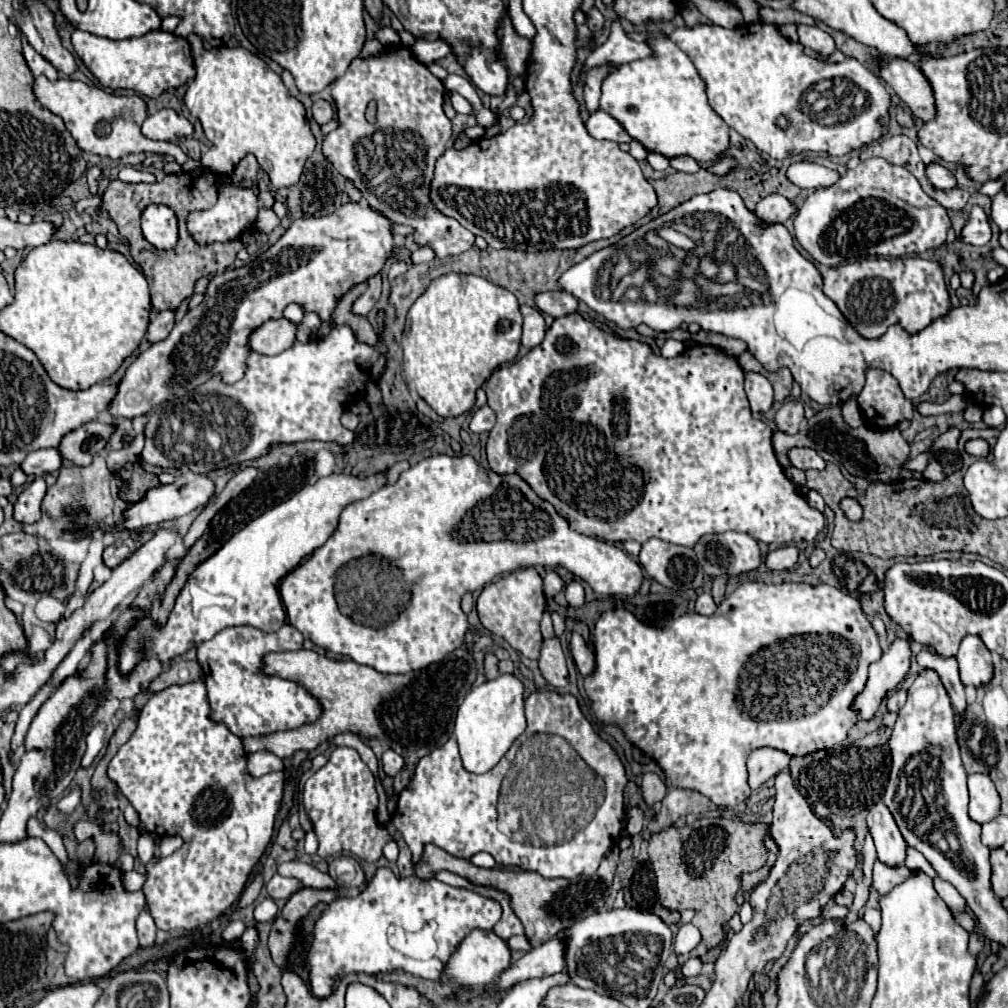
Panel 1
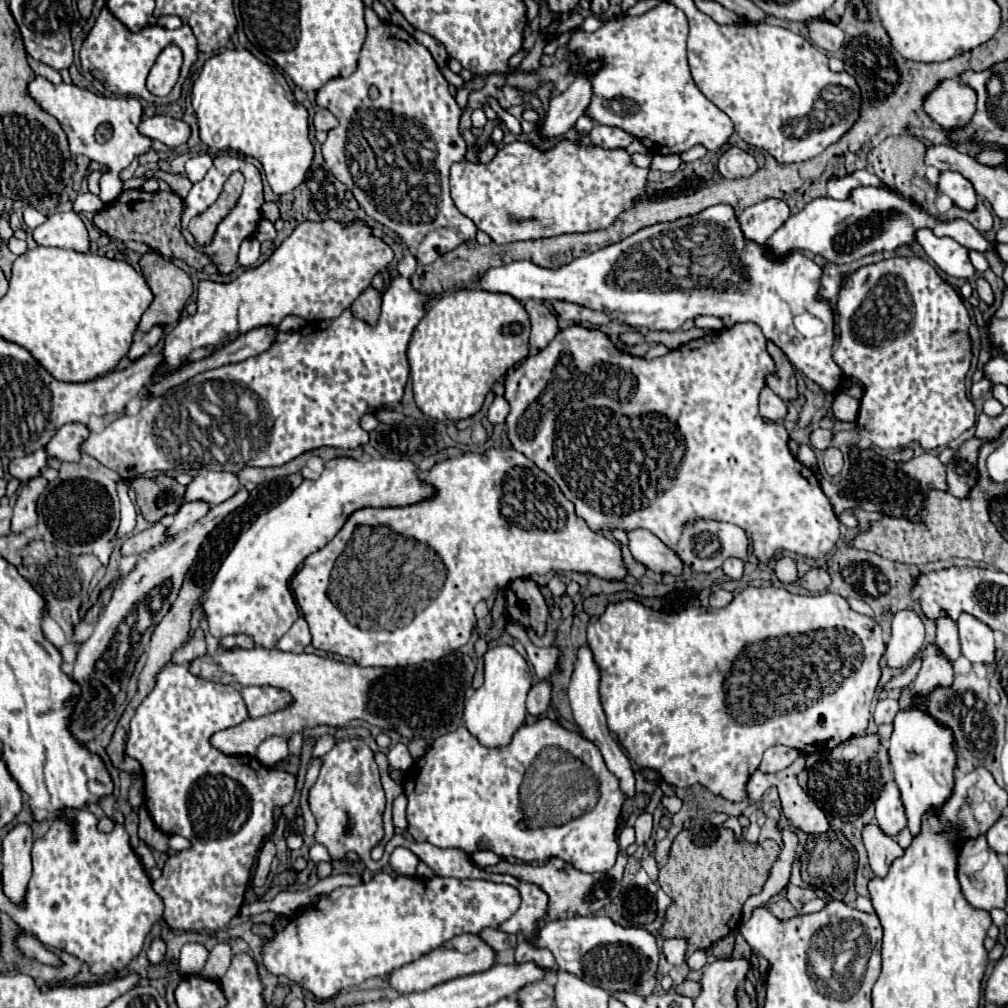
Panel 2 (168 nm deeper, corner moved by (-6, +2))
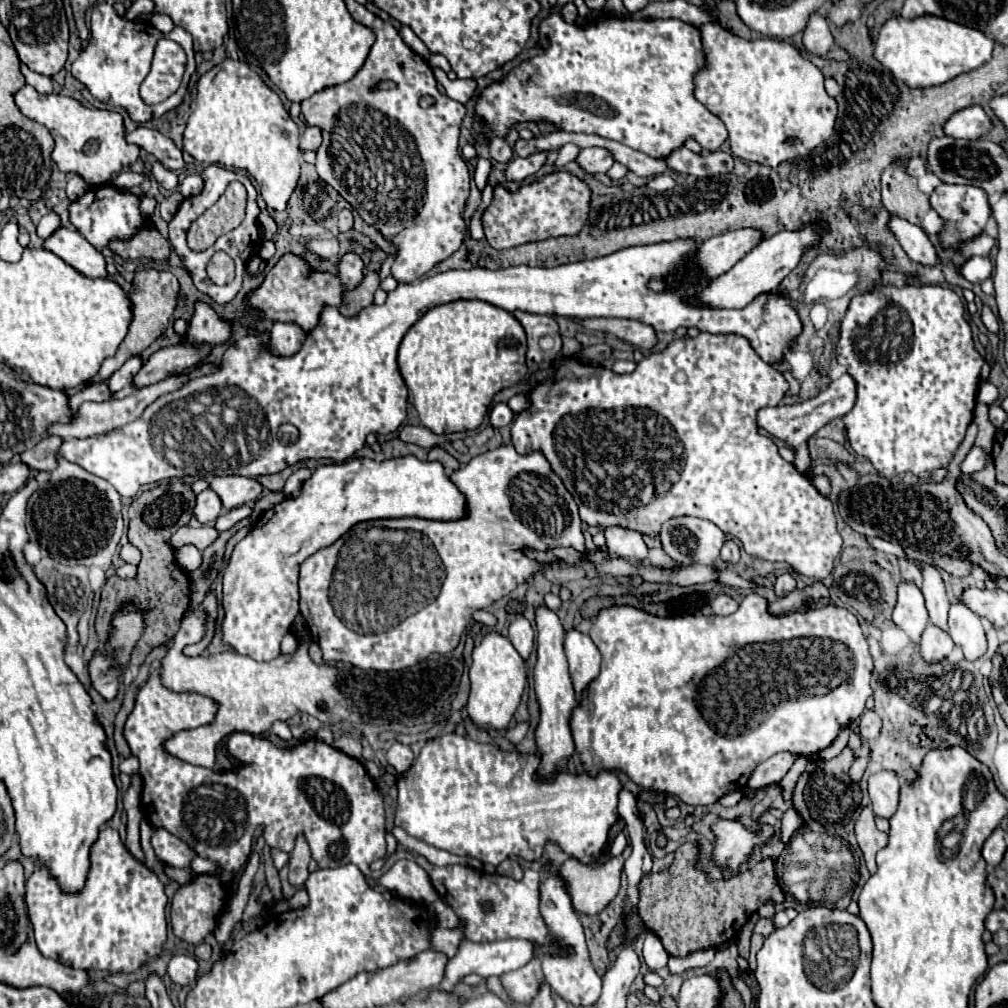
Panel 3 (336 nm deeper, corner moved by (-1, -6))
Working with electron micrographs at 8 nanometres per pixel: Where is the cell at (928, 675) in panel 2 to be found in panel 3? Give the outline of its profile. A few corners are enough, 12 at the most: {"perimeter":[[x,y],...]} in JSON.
{"perimeter":[[927,625],[921,635],[925,663],[941,663],[953,651],[951,637]]}

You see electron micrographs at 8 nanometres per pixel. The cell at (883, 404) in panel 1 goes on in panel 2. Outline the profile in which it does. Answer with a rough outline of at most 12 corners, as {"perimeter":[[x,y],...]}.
{"perimeter":[[920,257],[864,265],[834,361],[856,431],[946,447],[976,421],[970,315]]}

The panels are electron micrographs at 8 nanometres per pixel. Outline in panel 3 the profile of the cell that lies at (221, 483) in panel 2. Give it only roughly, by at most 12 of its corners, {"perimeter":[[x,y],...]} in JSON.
{"perimeter":[[229,475],[209,481],[223,511],[255,501],[261,485],[255,479]]}

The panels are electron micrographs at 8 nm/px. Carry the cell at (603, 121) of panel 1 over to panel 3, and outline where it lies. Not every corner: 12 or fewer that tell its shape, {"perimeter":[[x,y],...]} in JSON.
{"perimeter":[[587,147],[577,163],[589,173],[607,173],[615,163],[611,151]]}

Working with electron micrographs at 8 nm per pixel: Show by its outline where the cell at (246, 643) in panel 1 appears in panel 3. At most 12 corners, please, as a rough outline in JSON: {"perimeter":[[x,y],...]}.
{"perimeter":[[287,633],[281,643],[283,655],[293,655],[299,649],[299,639]]}

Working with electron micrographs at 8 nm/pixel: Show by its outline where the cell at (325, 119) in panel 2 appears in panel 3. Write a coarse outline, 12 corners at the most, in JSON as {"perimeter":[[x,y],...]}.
{"perimeter":[[307,127],[301,135],[301,151],[317,149],[321,143],[319,127]]}

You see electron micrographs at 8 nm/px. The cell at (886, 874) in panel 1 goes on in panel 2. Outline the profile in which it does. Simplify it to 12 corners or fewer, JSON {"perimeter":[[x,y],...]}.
{"perimeter":[[876,821],[862,839],[874,875],[884,877],[904,849]]}

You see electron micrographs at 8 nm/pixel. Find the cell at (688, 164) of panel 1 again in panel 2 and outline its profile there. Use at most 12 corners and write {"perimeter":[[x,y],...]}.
{"perimeter":[[730,147],[718,161],[726,179],[750,177],[758,165],[754,157]]}

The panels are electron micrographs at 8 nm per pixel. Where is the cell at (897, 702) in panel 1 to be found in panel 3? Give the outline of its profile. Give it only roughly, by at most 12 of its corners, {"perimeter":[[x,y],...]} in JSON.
{"perimeter":[[875,711],[861,715],[859,733],[869,743],[879,737],[881,719]]}

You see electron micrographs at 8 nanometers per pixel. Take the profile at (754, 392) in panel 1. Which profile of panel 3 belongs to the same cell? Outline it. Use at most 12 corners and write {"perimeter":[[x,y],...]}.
{"perimeter":[[845,373],[799,405],[759,409],[769,435],[797,447],[793,465],[811,465],[807,439],[855,405]]}

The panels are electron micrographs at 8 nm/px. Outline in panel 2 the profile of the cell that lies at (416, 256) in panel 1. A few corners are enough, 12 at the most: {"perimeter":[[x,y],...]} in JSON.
{"perimeter":[[410,253],[396,263],[396,275],[412,277],[416,271],[416,259]]}

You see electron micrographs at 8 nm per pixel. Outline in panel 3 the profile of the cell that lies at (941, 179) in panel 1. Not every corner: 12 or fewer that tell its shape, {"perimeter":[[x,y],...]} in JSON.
{"perimeter":[[941,183],[931,205],[947,221],[939,239],[955,245],[983,231],[987,193]]}

